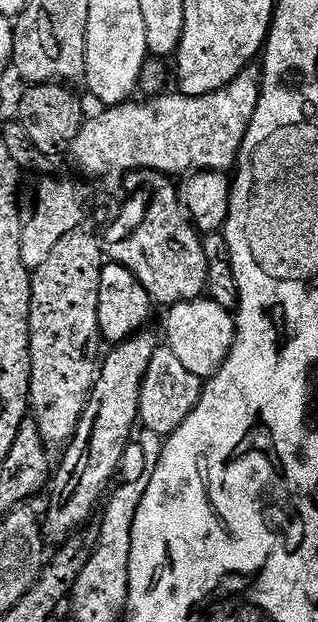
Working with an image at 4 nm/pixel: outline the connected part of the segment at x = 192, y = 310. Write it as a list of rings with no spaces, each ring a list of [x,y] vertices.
[[[202,298],[200,300],[184,300],[181,304],[172,305],[165,316],[164,343],[183,362],[186,370],[191,374],[208,378],[217,372],[217,368],[233,345],[235,331],[235,316],[230,309],[219,306],[214,300]]]

